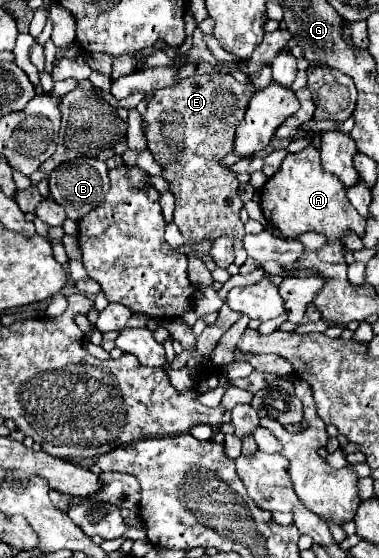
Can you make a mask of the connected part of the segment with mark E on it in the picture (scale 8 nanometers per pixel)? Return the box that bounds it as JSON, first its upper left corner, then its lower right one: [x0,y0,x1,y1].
[143,74,253,267]

